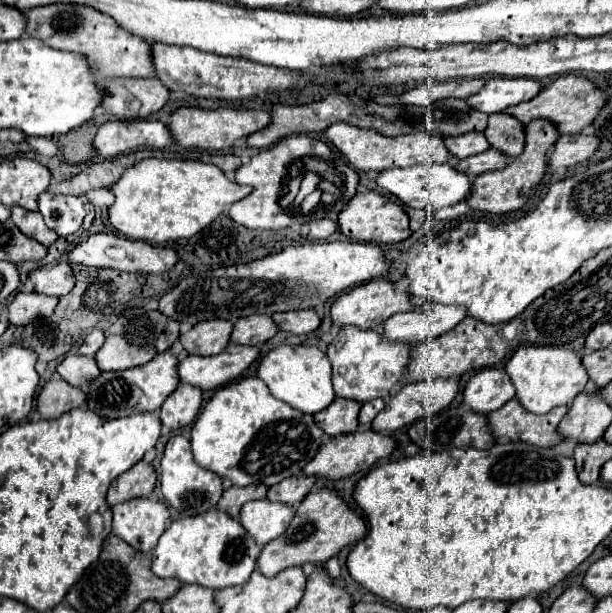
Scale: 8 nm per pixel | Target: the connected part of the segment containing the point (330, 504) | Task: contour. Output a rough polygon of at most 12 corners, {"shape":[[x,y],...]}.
{"shape":[[332,489],[304,497],[270,541],[266,577],[324,563],[366,535],[364,519]]}

